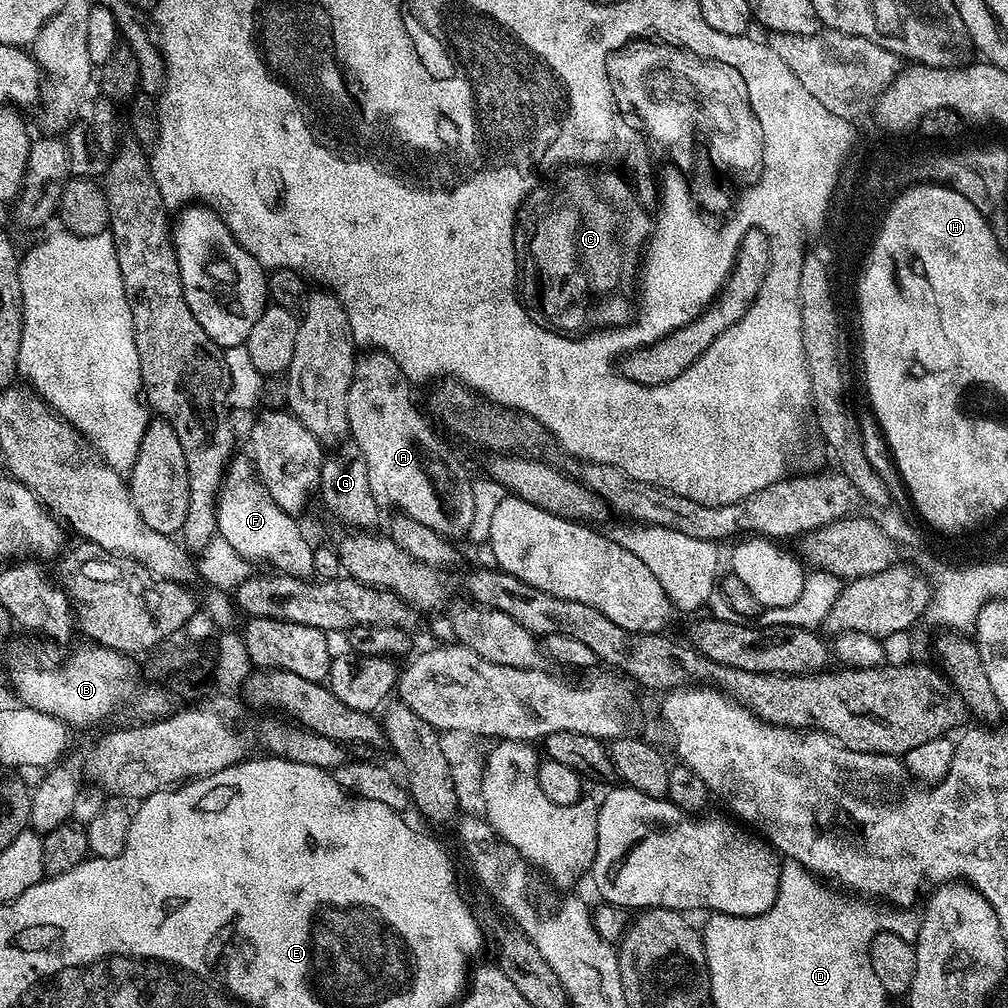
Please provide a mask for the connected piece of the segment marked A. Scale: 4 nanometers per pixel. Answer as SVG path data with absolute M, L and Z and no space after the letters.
M379 350L365 351L356 361L356 373L352 376L346 402L350 440L360 447L360 453L366 458L366 466L370 470L370 490L377 502L384 506L393 504L397 513L429 527L447 541L456 542L459 536L467 537L472 519L478 515L478 510L470 510L470 506L478 506L478 503L468 500L462 482L458 480L460 474L456 472L456 467L462 463L461 457L455 456L436 437L435 430L428 425L429 417L420 413L412 397L412 388L406 374L402 374L398 364L386 353Z

